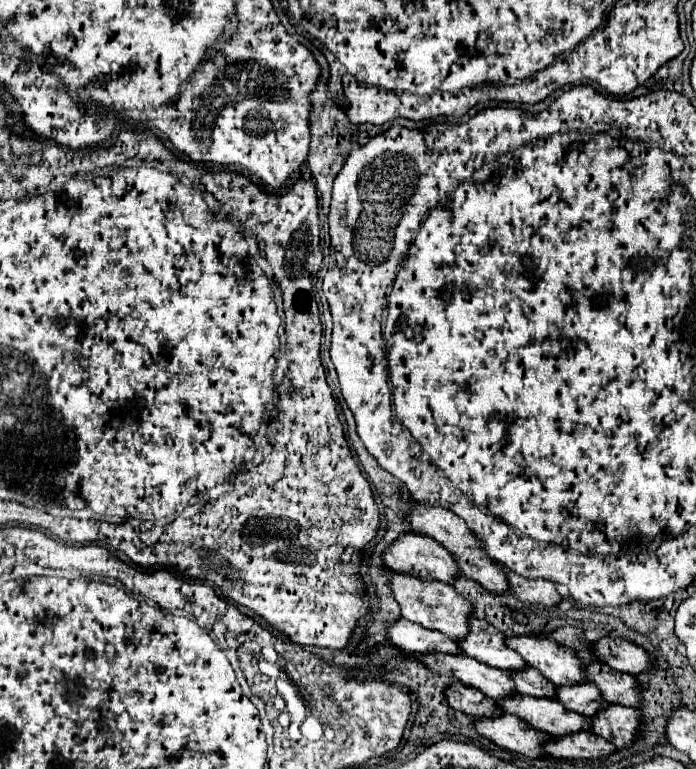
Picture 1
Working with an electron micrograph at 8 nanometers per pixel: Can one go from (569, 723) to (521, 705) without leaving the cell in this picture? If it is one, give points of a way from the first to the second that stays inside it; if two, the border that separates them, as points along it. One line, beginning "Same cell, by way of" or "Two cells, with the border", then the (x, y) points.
Same cell, by way of (545, 711)

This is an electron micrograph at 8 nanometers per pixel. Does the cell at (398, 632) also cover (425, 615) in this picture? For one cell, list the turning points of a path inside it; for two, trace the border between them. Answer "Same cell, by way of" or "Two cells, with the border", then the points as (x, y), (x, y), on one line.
Two cells, with the border (402, 617), (409, 622), (416, 622), (429, 630), (442, 632), (457, 641)

